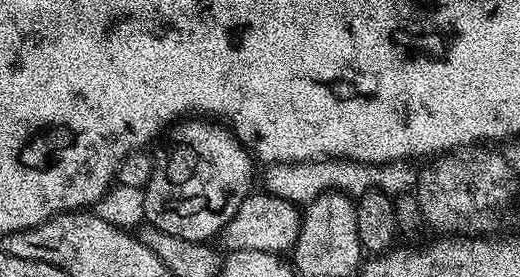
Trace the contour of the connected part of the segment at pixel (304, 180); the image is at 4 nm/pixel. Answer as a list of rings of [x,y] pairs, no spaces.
[[[315,160],[298,164],[272,164],[265,171],[263,187],[270,195],[297,204],[307,204],[322,192],[342,191],[357,198],[368,191],[382,191],[389,196],[407,195],[417,187],[417,171],[406,162],[365,164],[352,160]]]

